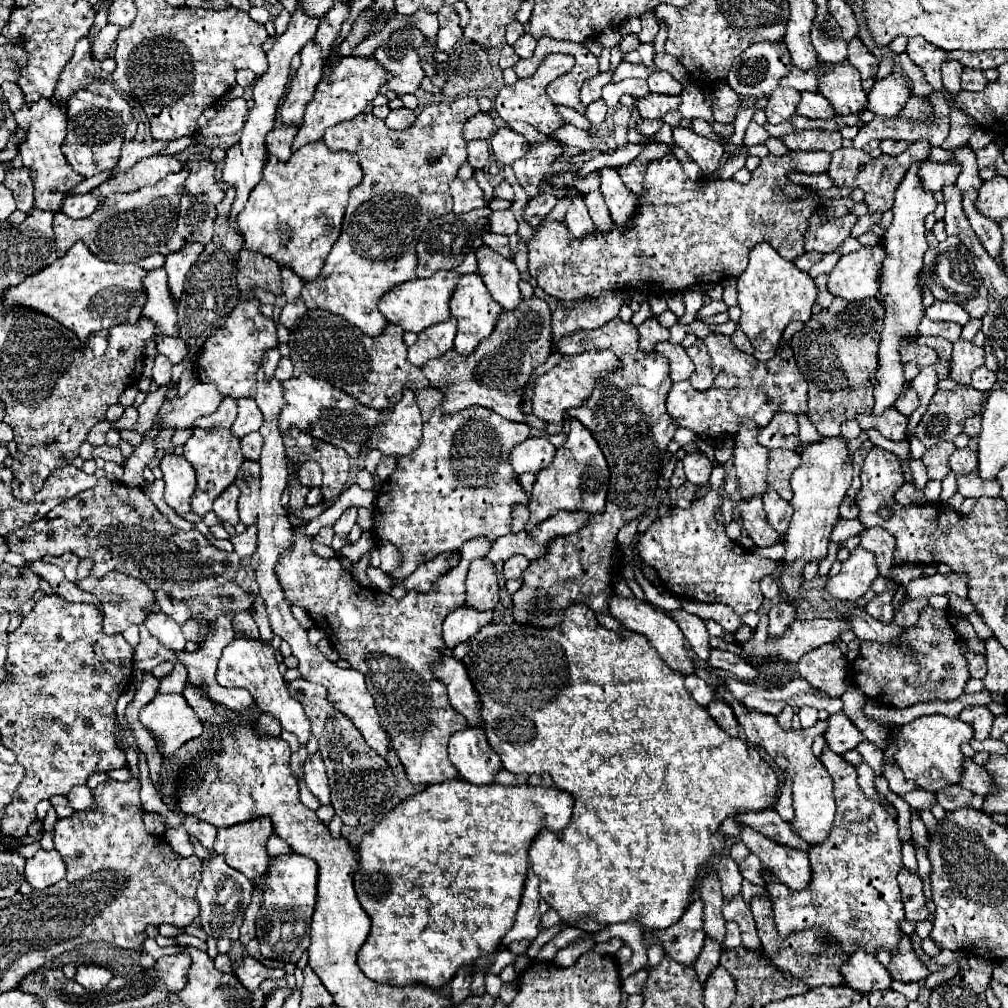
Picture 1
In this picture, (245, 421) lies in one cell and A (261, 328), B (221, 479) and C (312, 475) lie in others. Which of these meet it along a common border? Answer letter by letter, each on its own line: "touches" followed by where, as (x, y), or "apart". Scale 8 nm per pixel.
A: touches (245, 396)
B: touches (234, 434)
C: apart

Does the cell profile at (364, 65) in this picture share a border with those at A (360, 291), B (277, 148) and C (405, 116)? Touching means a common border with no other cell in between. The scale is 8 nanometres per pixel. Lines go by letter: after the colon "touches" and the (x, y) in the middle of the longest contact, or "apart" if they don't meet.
A: touches (339, 123)
B: touches (294, 138)
C: apart

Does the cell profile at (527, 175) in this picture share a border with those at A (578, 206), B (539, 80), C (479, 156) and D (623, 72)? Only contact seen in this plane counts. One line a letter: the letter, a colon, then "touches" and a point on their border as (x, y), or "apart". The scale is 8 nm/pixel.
A: apart
B: touches (530, 125)
C: apart
D: apart

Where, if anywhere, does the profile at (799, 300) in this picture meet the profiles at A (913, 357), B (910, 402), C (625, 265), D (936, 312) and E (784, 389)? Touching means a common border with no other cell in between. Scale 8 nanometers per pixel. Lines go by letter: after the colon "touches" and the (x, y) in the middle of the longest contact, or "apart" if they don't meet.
A: apart
B: apart
C: touches (772, 247)
D: apart
E: touches (774, 355)

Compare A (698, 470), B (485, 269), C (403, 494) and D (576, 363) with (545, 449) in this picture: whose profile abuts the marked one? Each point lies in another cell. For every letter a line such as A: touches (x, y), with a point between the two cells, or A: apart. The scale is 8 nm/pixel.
A: apart
B: apart
C: touches (509, 456)
D: apart

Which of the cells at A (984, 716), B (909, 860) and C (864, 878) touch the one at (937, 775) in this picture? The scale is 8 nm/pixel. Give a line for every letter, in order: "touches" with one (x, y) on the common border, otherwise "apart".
A: touches (969, 724)
B: apart
C: apart

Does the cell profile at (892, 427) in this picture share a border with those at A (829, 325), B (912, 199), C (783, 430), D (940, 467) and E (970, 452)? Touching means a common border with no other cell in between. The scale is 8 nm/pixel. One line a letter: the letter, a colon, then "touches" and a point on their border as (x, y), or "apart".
A: touches (862, 414)
B: touches (883, 413)
C: apart
D: apart
E: apart

